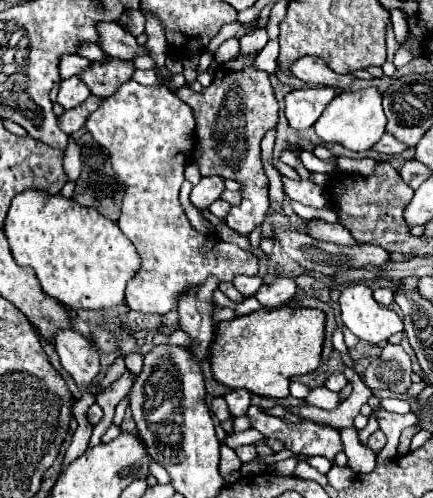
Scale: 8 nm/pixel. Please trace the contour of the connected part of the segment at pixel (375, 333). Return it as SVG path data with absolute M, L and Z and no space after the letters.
M348 284L340 292L338 304L344 326L370 344L386 342L392 334L404 330L400 316L394 310L380 306L372 298L372 288L366 284Z

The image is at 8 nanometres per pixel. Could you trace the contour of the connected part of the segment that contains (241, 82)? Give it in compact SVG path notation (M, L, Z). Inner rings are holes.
M258 52L244 56L238 54L230 62L218 64L214 70L214 80L202 92L194 92L188 86L176 92L196 116L198 142L202 146L202 156L196 160L202 176L222 176L236 180L240 184L252 184L254 192L242 192L242 202L232 206L228 214L228 226L240 236L250 236L258 228L268 210L268 176L264 174L260 158L260 140L278 122L278 104L272 94L268 72L254 68L254 58Z

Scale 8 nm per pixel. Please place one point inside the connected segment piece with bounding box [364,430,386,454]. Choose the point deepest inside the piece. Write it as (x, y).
(376, 442)

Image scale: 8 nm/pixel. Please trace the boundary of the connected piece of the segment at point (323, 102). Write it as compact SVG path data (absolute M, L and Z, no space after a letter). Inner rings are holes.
M300 88L284 96L284 116L294 130L312 128L336 96L334 88Z

